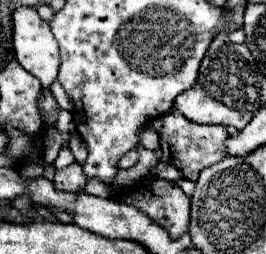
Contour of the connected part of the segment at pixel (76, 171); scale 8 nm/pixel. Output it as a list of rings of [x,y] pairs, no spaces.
[[[73,162],[71,166],[63,168],[63,170],[55,170],[55,178],[53,178],[53,186],[59,192],[81,192],[87,184],[87,178],[83,176],[81,164]]]

